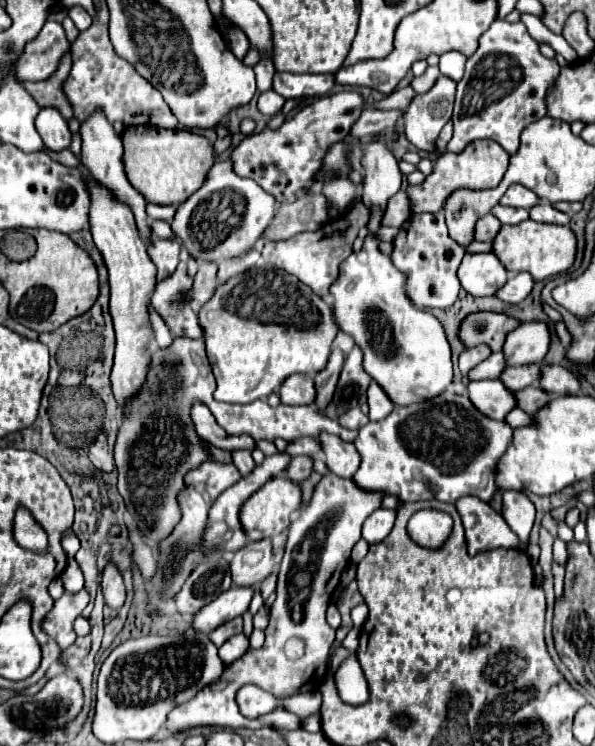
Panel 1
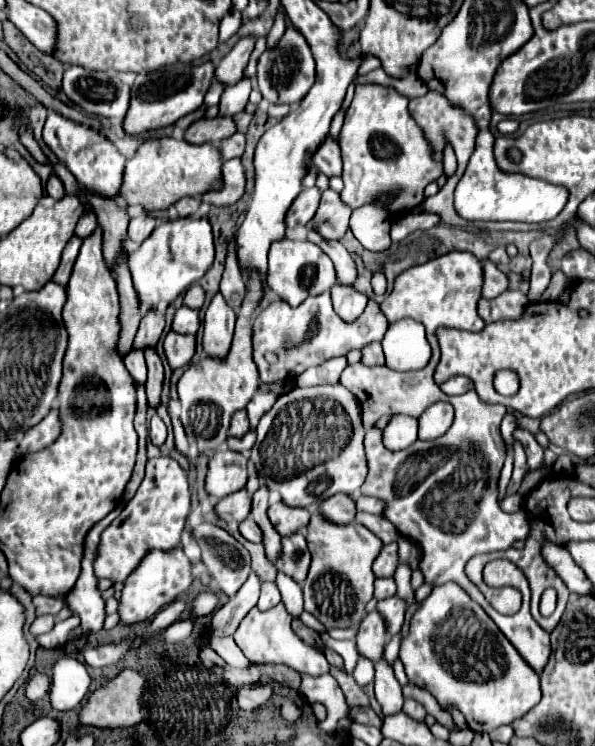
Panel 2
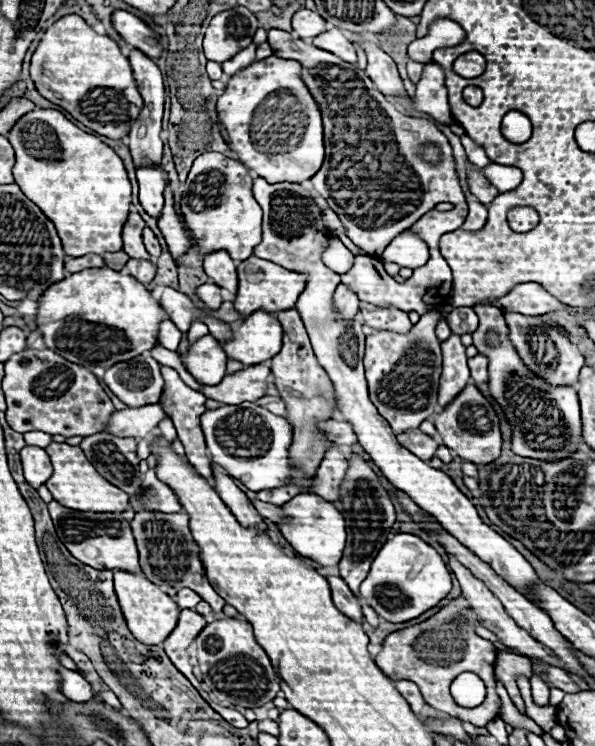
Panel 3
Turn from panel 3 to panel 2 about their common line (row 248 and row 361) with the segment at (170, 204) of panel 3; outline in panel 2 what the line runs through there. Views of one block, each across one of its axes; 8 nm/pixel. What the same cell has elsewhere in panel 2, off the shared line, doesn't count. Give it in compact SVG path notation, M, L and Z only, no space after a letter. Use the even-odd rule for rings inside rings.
M170 330L164 338L164 352L166 352L168 364L172 366L172 370L188 364L190 358L194 356L194 348L196 348L194 334L178 334Z

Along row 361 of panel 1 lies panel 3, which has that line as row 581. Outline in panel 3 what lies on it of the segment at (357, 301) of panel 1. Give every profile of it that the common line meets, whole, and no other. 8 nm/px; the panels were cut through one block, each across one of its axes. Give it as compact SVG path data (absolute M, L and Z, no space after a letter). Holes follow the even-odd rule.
M394 534L378 552L378 556L372 562L370 574L368 578L360 584L360 596L376 610L378 616L382 616L388 622L394 624L402 624L408 622L416 616L420 616L422 612L434 608L442 598L446 598L446 594L452 588L452 580L450 580L450 570L444 564L444 560L440 558L440 554L426 544L422 538L414 536L414 534ZM376 586L396 586L406 598L410 598L410 608L396 608L396 606L384 606L382 598L384 596L376 596Z

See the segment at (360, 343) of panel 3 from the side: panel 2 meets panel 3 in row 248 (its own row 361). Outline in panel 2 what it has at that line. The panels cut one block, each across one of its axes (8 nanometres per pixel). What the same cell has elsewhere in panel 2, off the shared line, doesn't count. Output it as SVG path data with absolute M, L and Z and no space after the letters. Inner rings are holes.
M332 286L332 300L330 300L330 292L324 292L320 296L306 298L298 308L290 308L286 302L274 300L266 308L262 308L262 312L254 318L254 338L252 338L254 362L258 366L262 382L290 380L302 374L310 366L318 366L328 358L342 356L354 350L354 340L356 340L356 348L364 348L370 342L382 342L386 330L388 330L388 320L382 314L380 304L374 302L372 298L368 300L366 294L360 294L354 288ZM332 302L336 312L332 310ZM366 302L368 302L367 306ZM312 324L316 324L314 334L310 334Z

